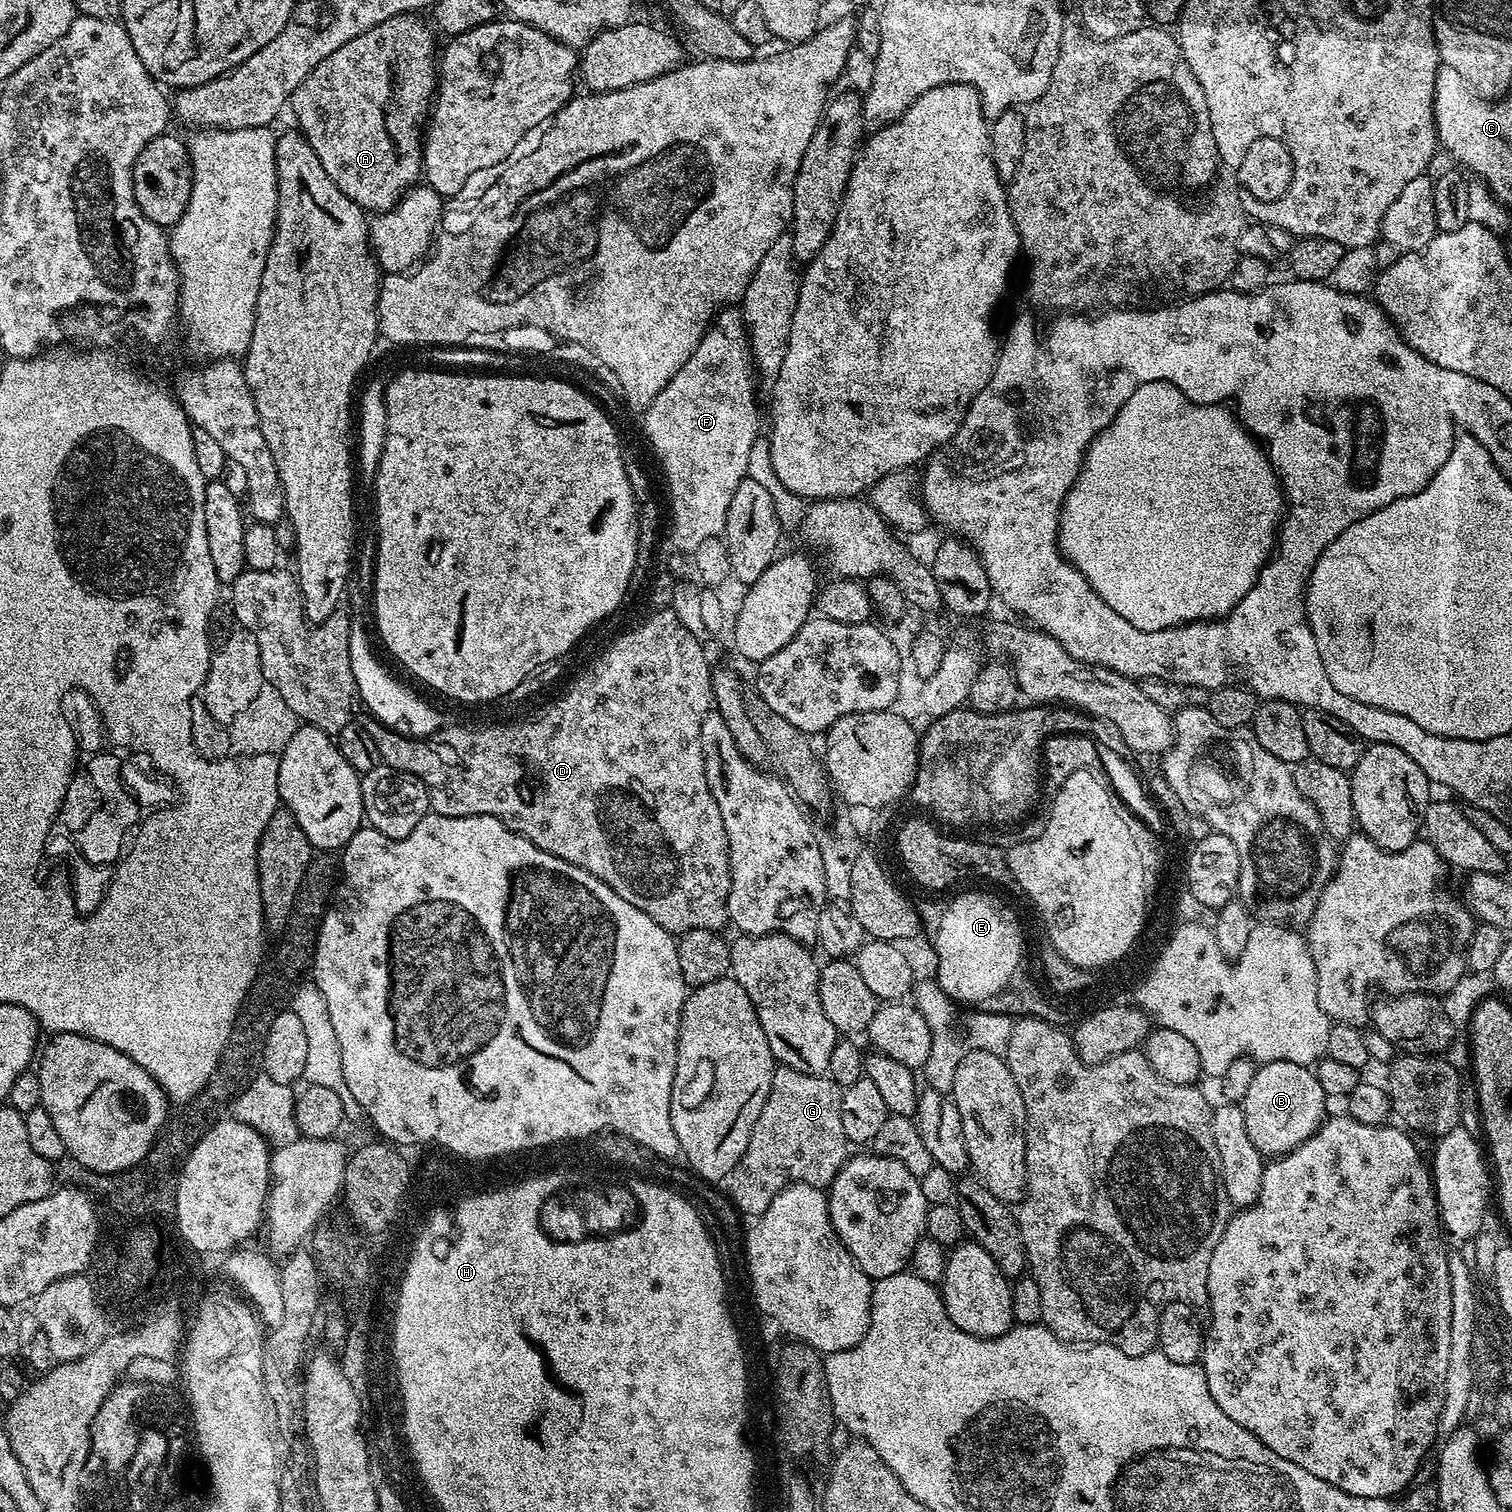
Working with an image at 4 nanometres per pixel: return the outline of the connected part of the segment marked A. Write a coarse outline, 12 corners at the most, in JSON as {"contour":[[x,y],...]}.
{"contour":[[403,12],[322,58],[290,112],[386,212],[422,176],[437,37]]}

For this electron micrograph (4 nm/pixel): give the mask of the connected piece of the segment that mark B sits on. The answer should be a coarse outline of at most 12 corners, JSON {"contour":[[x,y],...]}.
{"contour":[[1260,1064],[1242,1101],[1261,1156],[1284,1156],[1326,1119],[1311,1067]]}

